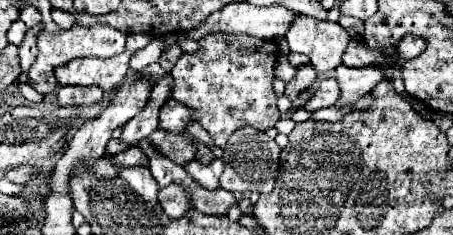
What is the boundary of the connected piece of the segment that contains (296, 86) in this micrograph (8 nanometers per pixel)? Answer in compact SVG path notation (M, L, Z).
M307 63L307 65L299 65L295 77L293 77L293 79L287 83L287 87L285 87L285 95L293 101L303 89L309 89L309 87L313 85L315 79L317 79L317 71L313 69L311 63Z

